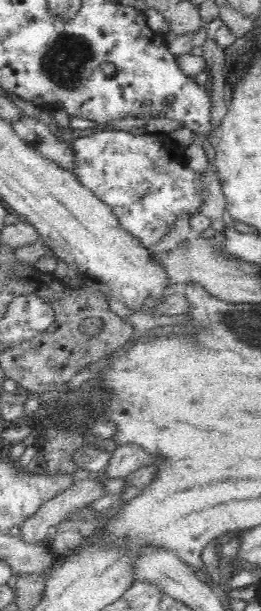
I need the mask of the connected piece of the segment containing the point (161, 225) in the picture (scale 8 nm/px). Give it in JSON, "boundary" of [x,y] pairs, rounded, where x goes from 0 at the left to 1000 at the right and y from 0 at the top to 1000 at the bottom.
{"boundary":[[[383,213],[295,226],[280,231],[276,242],[299,267],[287,285],[310,301],[425,336],[464,360],[464,370],[533,388],[556,404],[605,398],[693,350],[747,352],[782,326],[766,316],[755,285],[709,273],[701,244],[678,241],[678,234],[632,216],[602,224],[579,221],[579,216],[533,221],[471,213]]]}

